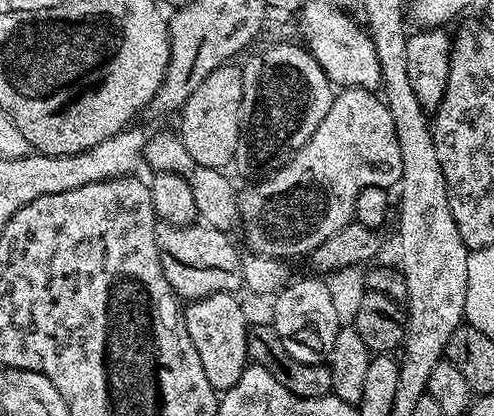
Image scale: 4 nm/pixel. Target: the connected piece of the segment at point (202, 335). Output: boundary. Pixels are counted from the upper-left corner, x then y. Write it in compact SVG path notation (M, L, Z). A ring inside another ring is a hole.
M234 293L210 294L186 303L183 319L189 332L189 340L193 340L193 348L197 348L197 356L201 360L201 369L209 384L217 392L233 388L237 380L241 380L241 372L249 364L247 357L247 327L249 319L243 311L241 303L235 299Z

